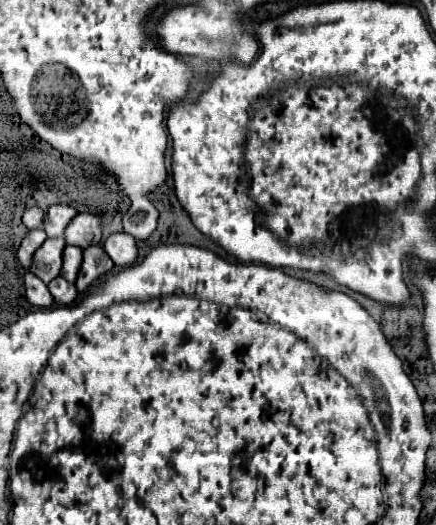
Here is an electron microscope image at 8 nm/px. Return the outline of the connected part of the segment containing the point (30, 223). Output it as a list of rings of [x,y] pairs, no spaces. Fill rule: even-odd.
[[[31,207],[25,211],[23,215],[23,223],[27,229],[43,229],[43,221],[45,221],[45,211],[39,207]]]

